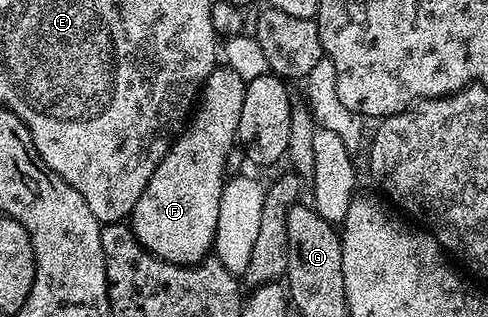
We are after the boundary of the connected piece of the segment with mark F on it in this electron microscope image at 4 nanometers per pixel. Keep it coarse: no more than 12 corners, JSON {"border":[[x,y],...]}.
{"border":[[207,76],[189,124],[133,207],[131,232],[171,265],[216,244],[223,172],[246,90]]}

